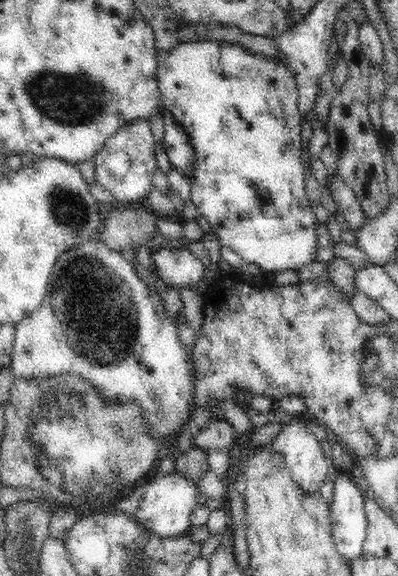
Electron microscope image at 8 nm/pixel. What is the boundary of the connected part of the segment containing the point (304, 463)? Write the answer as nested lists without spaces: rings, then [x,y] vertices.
[[[295,420],[285,424],[273,438],[272,445],[284,455],[291,479],[298,482],[304,492],[312,494],[324,485],[331,461],[305,422]]]

